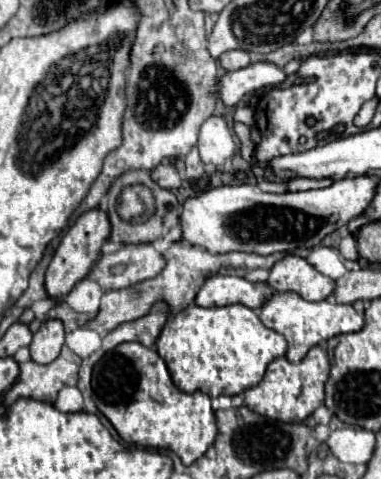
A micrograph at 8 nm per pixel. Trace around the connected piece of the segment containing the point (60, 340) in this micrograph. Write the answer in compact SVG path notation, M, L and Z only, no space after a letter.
M47 319L39 327L39 331L33 335L33 341L29 345L31 359L35 363L51 363L61 353L61 347L65 343L65 329L59 319Z

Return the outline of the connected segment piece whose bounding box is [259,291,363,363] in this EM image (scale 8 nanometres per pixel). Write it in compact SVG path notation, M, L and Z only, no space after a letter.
M293 291L273 293L263 303L263 307L259 309L259 319L265 327L281 333L287 339L289 347L287 347L285 357L291 363L299 363L311 347L321 345L327 339L331 339L335 335L341 335L341 333L353 333L353 331L359 331L363 327L363 317L357 315L357 311L351 305L337 303L333 293L327 299L319 301L319 303L305 301Z

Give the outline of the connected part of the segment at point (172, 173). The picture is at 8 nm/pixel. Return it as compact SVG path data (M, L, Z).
M157 165L153 171L151 171L151 179L163 187L163 189L177 189L181 187L181 177L179 177L179 171L173 167L173 165Z

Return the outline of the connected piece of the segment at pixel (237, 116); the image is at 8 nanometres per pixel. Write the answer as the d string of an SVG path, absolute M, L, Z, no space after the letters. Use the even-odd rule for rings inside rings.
M250 106L236 107L234 113L234 121L244 123L248 126L251 124L253 125L255 123L254 114L255 110Z

